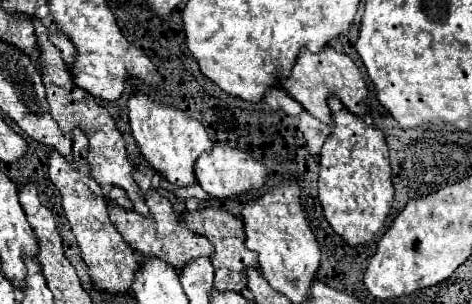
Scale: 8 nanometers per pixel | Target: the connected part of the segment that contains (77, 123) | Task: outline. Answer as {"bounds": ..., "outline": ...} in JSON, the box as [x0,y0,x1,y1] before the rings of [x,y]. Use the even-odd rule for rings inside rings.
{"bounds":[45,77,145,207],"outline":[[[45,77],[45,87],[47,87],[47,101],[49,101],[49,109],[51,109],[51,117],[59,123],[61,131],[71,137],[71,129],[75,127],[81,127],[85,137],[89,139],[89,153],[87,153],[87,163],[89,163],[89,171],[91,171],[91,177],[97,179],[99,185],[119,185],[123,187],[133,205],[137,207],[137,203],[145,201],[143,199],[143,193],[139,193],[139,185],[135,183],[131,171],[133,171],[133,165],[127,157],[127,151],[125,151],[125,141],[121,139],[119,135],[119,129],[113,121],[113,117],[109,115],[109,111],[97,103],[97,99],[87,93],[85,89],[77,87],[75,83],[67,81],[65,85],[57,85],[51,81],[51,77]]]}

